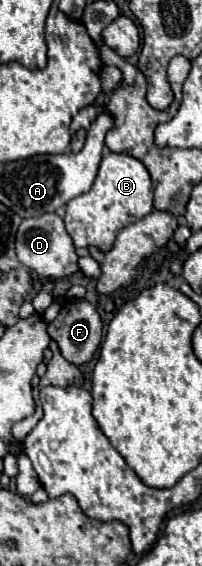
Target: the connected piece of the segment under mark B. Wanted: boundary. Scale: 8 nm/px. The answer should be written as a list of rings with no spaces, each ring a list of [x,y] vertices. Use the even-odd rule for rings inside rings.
[[[110,152],[102,158],[90,192],[80,194],[66,204],[64,224],[76,248],[88,248],[94,244],[102,250],[108,250],[122,228],[142,220],[152,210],[152,182],[144,164],[130,154]]]

